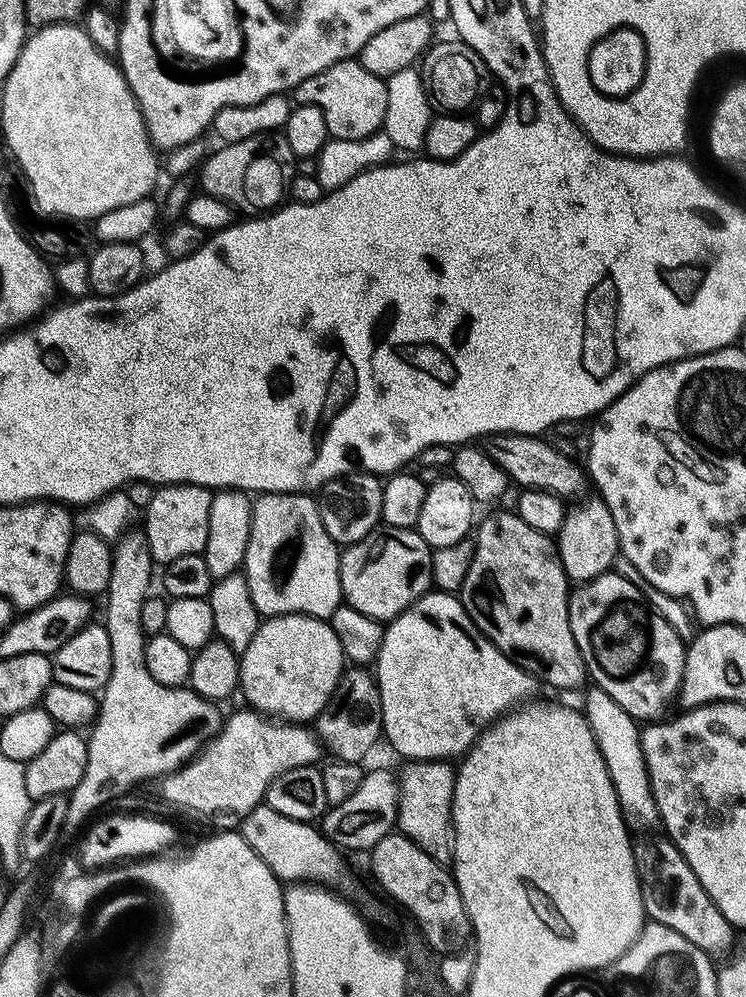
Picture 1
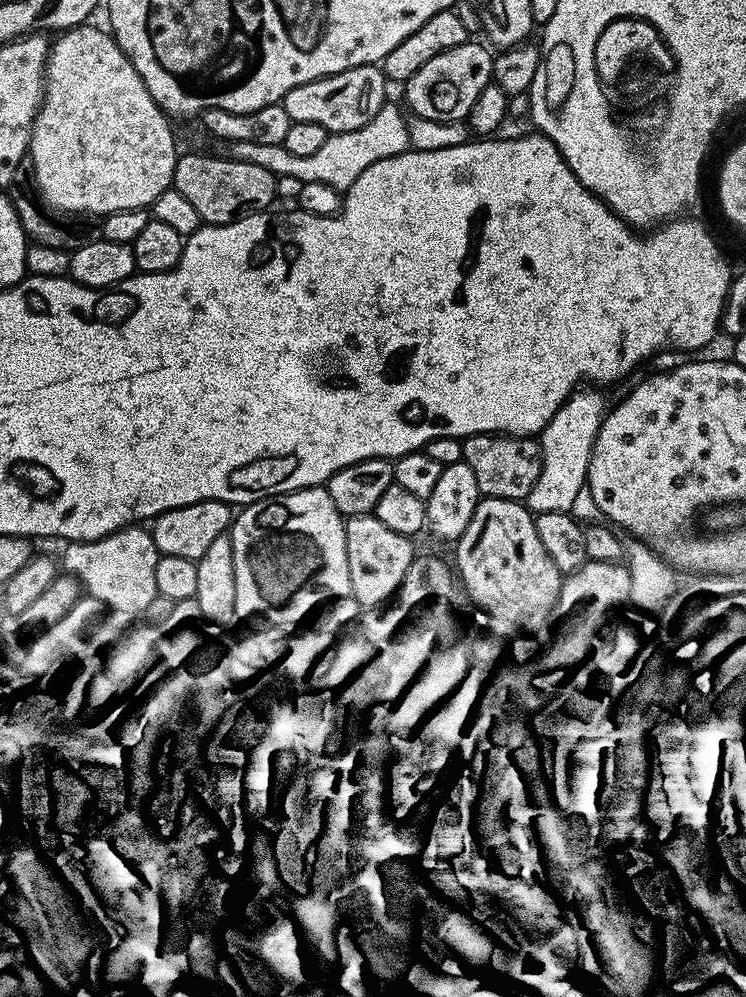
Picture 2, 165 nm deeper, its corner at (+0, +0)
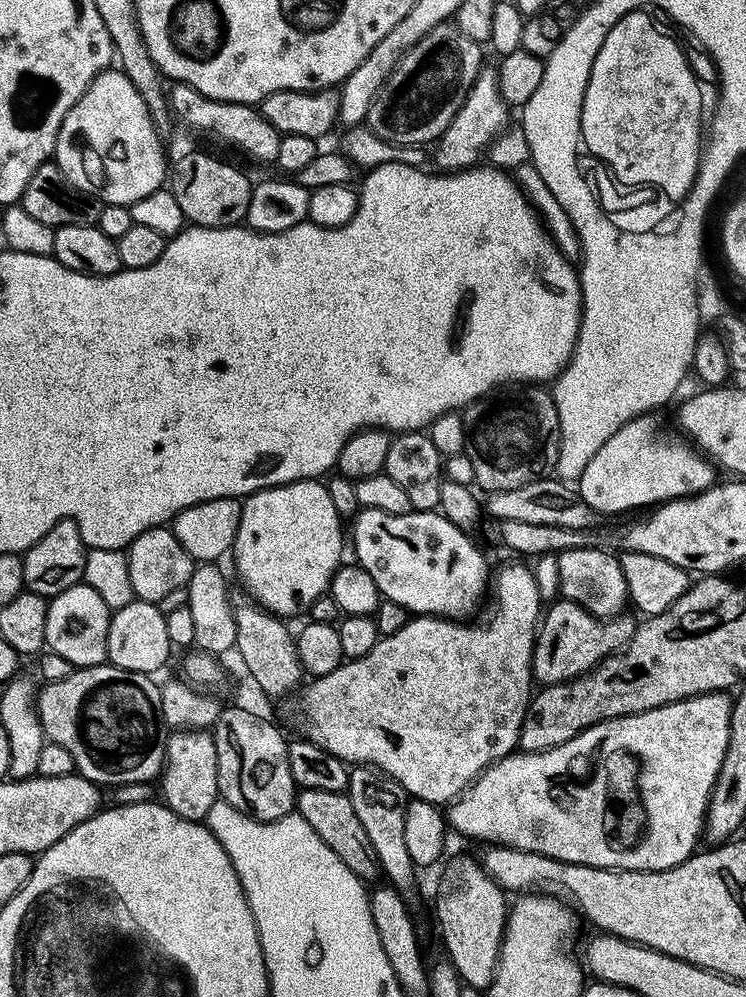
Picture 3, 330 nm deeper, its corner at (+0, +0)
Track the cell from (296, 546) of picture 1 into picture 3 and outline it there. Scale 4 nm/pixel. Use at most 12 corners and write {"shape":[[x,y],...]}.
{"shape":[[319,479],[243,501],[232,543],[247,595],[311,609],[341,567]]}

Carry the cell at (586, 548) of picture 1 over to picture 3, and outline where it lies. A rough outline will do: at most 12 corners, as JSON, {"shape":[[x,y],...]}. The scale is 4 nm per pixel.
{"shape":[[557,599],[542,616],[532,675],[569,683],[619,653],[628,614]]}

